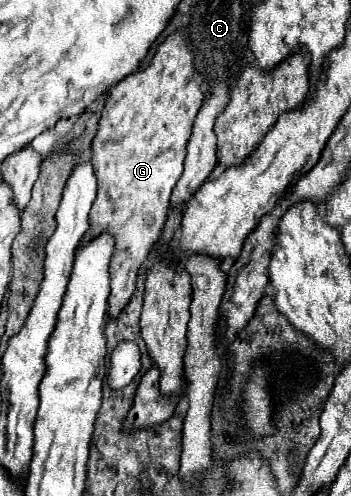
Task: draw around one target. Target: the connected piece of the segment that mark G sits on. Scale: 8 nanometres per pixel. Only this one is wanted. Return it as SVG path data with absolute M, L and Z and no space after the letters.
M180 32L170 34L156 50L150 66L126 76L120 84L110 88L110 98L102 108L102 118L98 132L92 140L92 168L98 178L98 196L90 210L90 228L82 238L82 244L92 242L100 234L110 234L114 238L114 254L110 262L110 284L112 292L108 296L108 318L116 318L128 304L140 266L146 262L150 250L158 242L166 214L170 208L172 188L182 176L186 144L192 134L194 118L204 102L200 88L200 76L192 76L192 52L184 44Z

